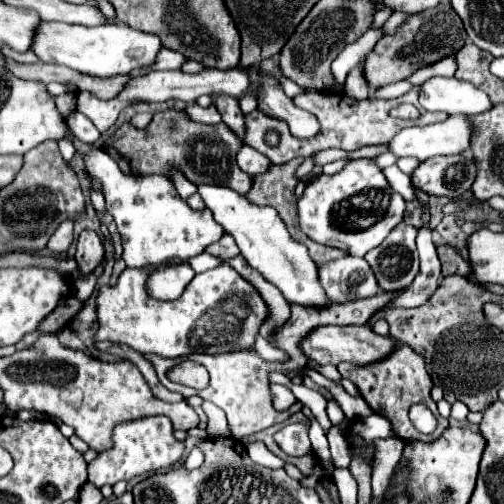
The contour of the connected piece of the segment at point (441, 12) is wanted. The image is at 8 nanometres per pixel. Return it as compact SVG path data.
M438 5L434 9L426 9L422 13L412 15L404 25L396 29L394 35L386 35L376 43L374 51L364 61L364 79L370 91L376 91L384 85L410 77L422 65L458 53L464 41L466 41L466 31L462 27L460 17L450 5Z

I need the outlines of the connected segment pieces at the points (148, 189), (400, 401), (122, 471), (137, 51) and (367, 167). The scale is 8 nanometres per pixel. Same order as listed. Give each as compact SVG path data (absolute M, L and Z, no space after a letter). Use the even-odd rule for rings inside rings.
M72 139L76 151L82 155L86 171L92 179L100 181L102 193L106 199L106 211L114 217L118 231L122 235L124 245L124 261L128 267L144 267L144 265L156 265L160 267L164 261L178 257L182 265L158 269L148 279L148 291L150 295L158 299L176 299L184 287L194 277L194 271L188 267L188 259L194 255L200 255L208 245L216 243L224 231L214 221L210 209L194 211L188 207L188 203L178 195L174 183L166 175L126 175L120 171L118 163L106 155L104 149L88 145Z
M400 345L398 347L398 355L390 355L390 359L386 359L386 363L374 363L374 367L354 367L352 363L340 363L338 371L342 377L350 379L358 391L362 393L362 397L366 399L366 403L380 415L384 415L386 419L390 419L394 435L400 437L402 441L436 441L444 429L448 427L448 419L444 419L438 409L436 403L430 397L430 389L432 389L432 379L424 367L424 359L422 355L410 351L410 347ZM414 403L424 403L426 407L432 409L432 413L438 419L438 429L432 435L422 435L420 431L414 429L414 425L408 419L408 409Z
M144 417L130 423L120 423L114 429L114 449L100 453L98 459L88 463L88 481L102 487L118 481L130 481L142 473L156 473L182 461L182 451L184 443L174 439L172 423L166 417Z
M42 23L38 27L38 37L34 37L32 51L44 63L58 63L76 69L86 75L112 77L120 73L130 73L140 67L150 67L162 49L158 35L136 31L128 25L102 25L102 27L82 27L70 23Z
M352 159L344 165L340 173L316 177L310 185L306 185L306 191L302 199L298 201L300 229L312 241L328 245L328 247L346 249L350 255L356 255L356 257L364 257L370 249L378 247L388 237L388 233L404 219L404 211L406 211L404 197L388 185L382 169L376 165L374 159Z

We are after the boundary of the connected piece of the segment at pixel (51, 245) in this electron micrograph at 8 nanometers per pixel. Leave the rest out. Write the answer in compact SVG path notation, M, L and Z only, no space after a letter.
M68 219L68 221L60 223L60 227L54 231L54 235L48 241L48 249L52 253L66 253L72 245L72 239L74 239L72 229L74 229L74 219L72 221Z

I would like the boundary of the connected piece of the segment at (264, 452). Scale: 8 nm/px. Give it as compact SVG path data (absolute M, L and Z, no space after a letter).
M252 443L252 445L248 447L248 457L250 457L256 465L266 465L266 467L270 467L270 469L282 469L282 467L286 465L280 457L276 457L272 451L268 451L264 443Z

